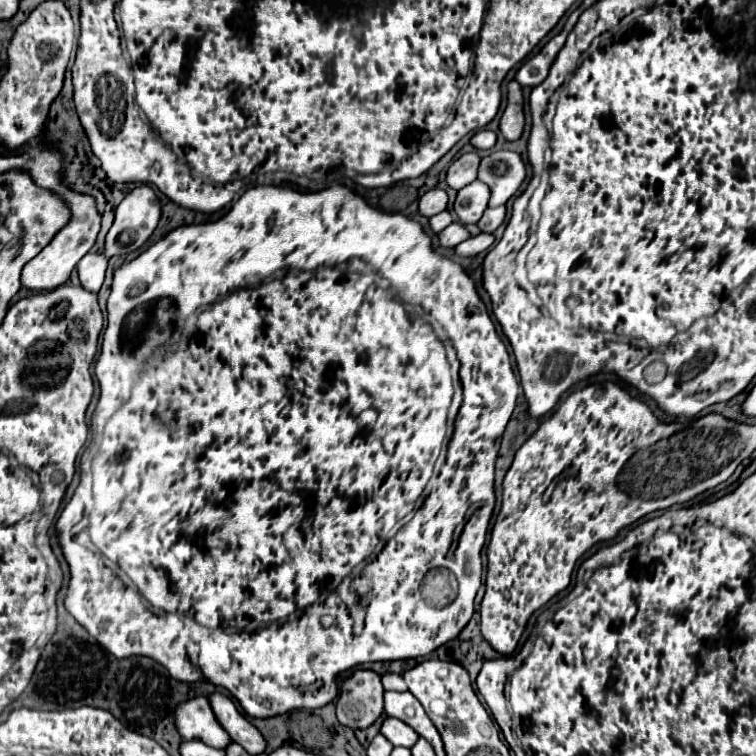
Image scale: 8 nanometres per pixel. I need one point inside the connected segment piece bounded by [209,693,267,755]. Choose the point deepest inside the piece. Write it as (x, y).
(241, 731)

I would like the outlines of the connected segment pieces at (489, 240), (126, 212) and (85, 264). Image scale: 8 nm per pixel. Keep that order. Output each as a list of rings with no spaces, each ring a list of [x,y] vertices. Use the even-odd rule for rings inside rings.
[[[479,233],[479,235],[469,237],[467,241],[459,243],[455,247],[455,253],[457,255],[477,255],[477,253],[489,249],[493,243],[495,243],[495,237],[491,233]]]
[[[139,185],[131,189],[115,209],[115,221],[105,237],[105,255],[113,257],[113,255],[127,255],[137,251],[155,231],[159,217],[161,217],[161,201],[155,195],[155,191],[149,185]]]
[[[87,253],[79,263],[77,263],[77,271],[79,271],[79,279],[81,285],[93,293],[97,293],[103,285],[105,279],[105,271],[107,271],[107,257],[101,253]]]

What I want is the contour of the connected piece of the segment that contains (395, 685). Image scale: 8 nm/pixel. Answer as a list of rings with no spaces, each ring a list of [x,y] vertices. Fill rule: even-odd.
[[[395,673],[383,675],[383,687],[385,691],[407,691],[407,683],[403,681],[401,675],[395,675]]]

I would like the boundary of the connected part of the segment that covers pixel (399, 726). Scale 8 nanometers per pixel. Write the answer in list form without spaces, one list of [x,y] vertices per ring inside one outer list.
[[[393,717],[385,719],[385,723],[383,723],[383,727],[381,727],[381,733],[383,733],[393,745],[397,745],[397,747],[413,747],[413,745],[417,743],[417,739],[419,739],[419,735],[417,735],[409,725],[405,725],[403,721],[393,719]]]

